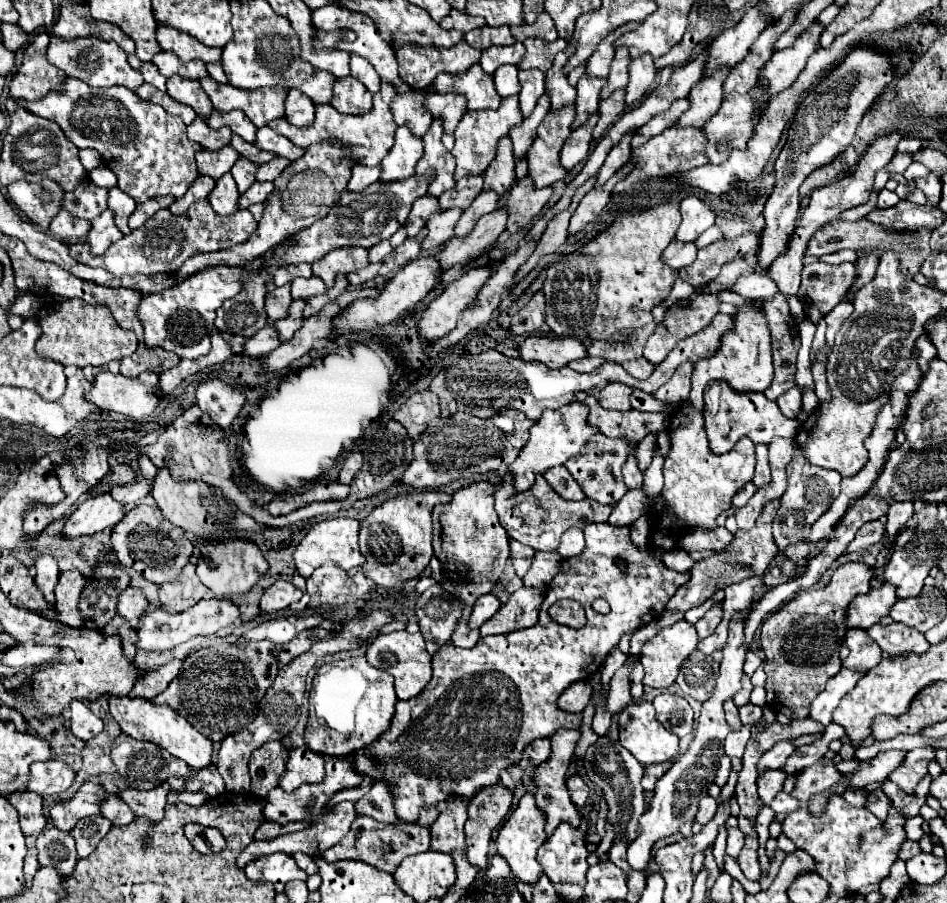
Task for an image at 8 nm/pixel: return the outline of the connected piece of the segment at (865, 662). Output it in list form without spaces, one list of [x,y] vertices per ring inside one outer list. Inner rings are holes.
[[[849,628],[845,642],[851,650],[849,658],[843,662],[843,666],[847,668],[859,668],[861,672],[867,672],[871,666],[877,666],[883,658],[879,646],[867,636],[867,632],[863,632],[863,628]]]

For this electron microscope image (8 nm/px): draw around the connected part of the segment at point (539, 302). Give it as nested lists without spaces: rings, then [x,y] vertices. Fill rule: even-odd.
[[[539,290],[531,302],[521,308],[513,318],[511,318],[511,332],[521,336],[521,334],[541,334],[541,336],[547,336],[551,330],[545,322],[545,296],[543,292]]]

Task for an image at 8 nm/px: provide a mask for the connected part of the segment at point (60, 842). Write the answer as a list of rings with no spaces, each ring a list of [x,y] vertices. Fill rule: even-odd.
[[[47,828],[37,836],[39,864],[53,866],[61,876],[71,876],[77,864],[75,840],[69,832],[59,828]]]

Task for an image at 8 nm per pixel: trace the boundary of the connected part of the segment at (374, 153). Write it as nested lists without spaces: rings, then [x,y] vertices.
[[[383,82],[381,84],[381,90],[375,94],[373,98],[373,108],[371,112],[363,114],[363,116],[347,116],[347,114],[339,114],[335,112],[335,108],[331,108],[329,104],[321,106],[321,104],[315,104],[315,120],[311,126],[307,128],[297,128],[293,124],[289,124],[285,118],[279,118],[279,120],[273,120],[271,124],[267,124],[271,130],[283,134],[285,138],[289,138],[295,146],[299,148],[307,148],[315,142],[321,142],[321,140],[341,140],[345,144],[351,146],[351,154],[353,154],[353,164],[365,164],[365,166],[377,166],[385,156],[387,152],[393,148],[393,142],[395,142],[395,130],[397,130],[397,124],[393,122],[391,118],[391,110],[389,110],[389,102],[391,98],[395,96],[395,88],[391,88],[391,84]]]

